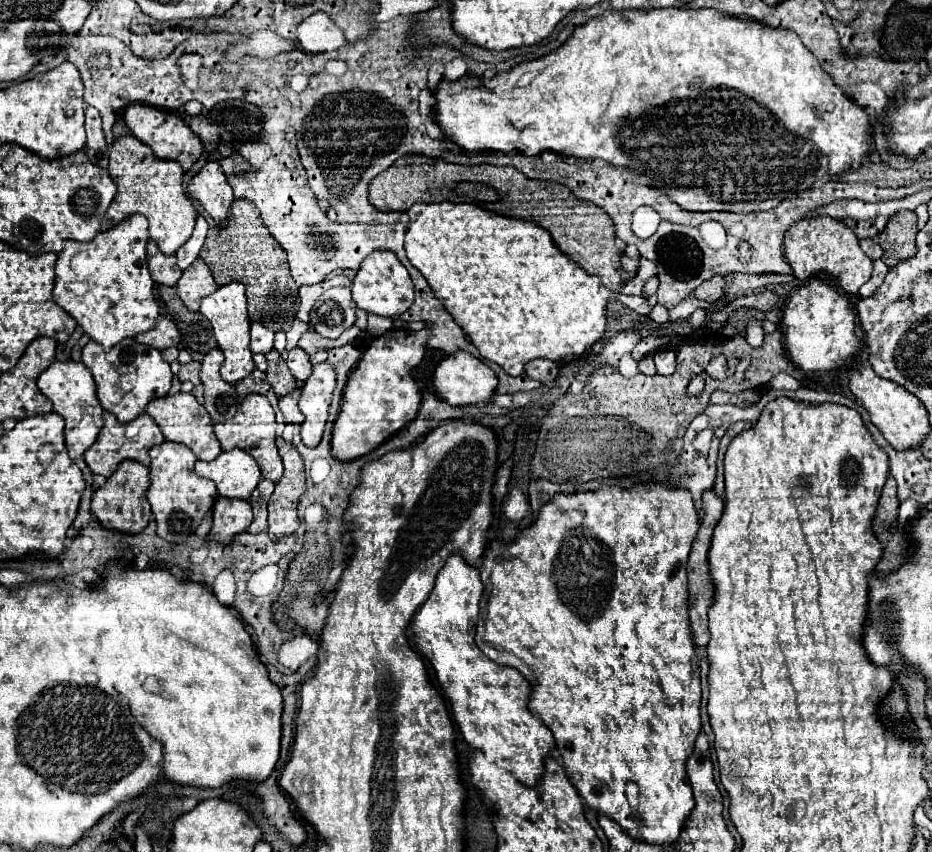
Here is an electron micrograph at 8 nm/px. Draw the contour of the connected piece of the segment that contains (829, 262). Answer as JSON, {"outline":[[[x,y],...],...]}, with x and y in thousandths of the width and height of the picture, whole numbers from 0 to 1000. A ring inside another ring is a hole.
{"outline":[[[888,254],[852,261],[841,277],[841,300],[856,329],[867,329],[869,324],[884,319],[895,324],[910,345],[921,345],[921,338],[936,324],[936,305],[923,293],[918,275],[908,263]]]}

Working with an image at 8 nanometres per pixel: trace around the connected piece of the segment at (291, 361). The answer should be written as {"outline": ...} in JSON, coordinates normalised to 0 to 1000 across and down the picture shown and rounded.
{"outline":[[[320,406],[309,413],[307,427],[309,427],[311,437],[318,441],[318,446],[322,446],[322,448],[326,448],[326,446],[333,441],[333,437],[335,437],[333,418],[330,418],[326,411],[322,411]]]}

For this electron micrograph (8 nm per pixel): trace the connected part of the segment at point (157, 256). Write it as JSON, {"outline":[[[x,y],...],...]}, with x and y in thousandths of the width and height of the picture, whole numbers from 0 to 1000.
{"outline":[[[159,282],[157,293],[159,293],[159,317],[163,322],[163,329],[170,333],[187,336],[195,324],[195,317],[189,310],[189,300],[176,300],[163,282]]]}

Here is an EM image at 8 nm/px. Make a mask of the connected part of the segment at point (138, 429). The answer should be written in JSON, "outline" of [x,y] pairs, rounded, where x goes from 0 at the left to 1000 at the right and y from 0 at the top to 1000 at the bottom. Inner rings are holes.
{"outline":[[[112,484],[109,488],[112,488],[112,500],[109,500],[109,505],[107,505],[103,519],[99,521],[99,526],[94,526],[94,528],[90,531],[90,540],[92,540],[94,549],[97,549],[101,556],[107,556],[107,559],[116,561],[116,559],[124,552],[124,547],[127,547],[131,540],[137,540],[137,538],[139,538],[139,540],[146,540],[146,542],[150,542],[150,545],[155,545],[155,547],[159,547],[159,545],[161,545],[159,528],[161,528],[163,523],[176,519],[176,512],[174,512],[170,498],[167,498],[159,486],[150,486],[146,493],[135,495],[135,498],[127,495],[118,484]]]}

